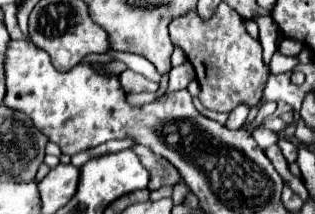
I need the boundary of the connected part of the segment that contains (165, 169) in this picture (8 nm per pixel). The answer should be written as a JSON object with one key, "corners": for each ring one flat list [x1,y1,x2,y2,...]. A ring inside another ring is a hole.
{"corners":[[134,146,134,152,140,156,140,162,150,170,150,190,160,190,162,186,176,186,182,178,178,174,178,170,166,162,164,158,152,154,148,148,144,146]]}

